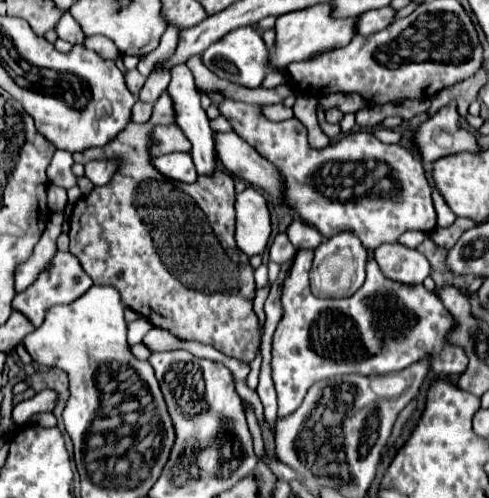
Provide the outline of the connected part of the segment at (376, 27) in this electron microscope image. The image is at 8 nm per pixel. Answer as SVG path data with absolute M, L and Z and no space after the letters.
M383 7L383 9L377 9L377 11L367 11L365 15L357 17L355 31L359 35L373 35L373 33L385 29L393 21L393 15L395 15L395 11L391 7Z

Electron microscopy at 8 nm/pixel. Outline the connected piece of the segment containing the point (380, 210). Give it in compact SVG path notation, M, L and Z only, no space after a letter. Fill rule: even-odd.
M227 99L221 105L221 115L229 119L229 123L233 125L233 131L245 139L249 145L253 145L265 159L269 159L271 163L275 163L279 167L279 171L287 177L287 203L289 207L309 225L317 227L321 231L321 235L325 237L333 237L341 231L349 231L355 233L365 249L377 249L383 243L393 243L397 241L397 237L401 233L405 233L407 229L417 229L423 233L429 233L435 229L435 207L433 207L433 199L431 199L431 187L425 179L425 169L423 163L413 157L403 145L395 143L381 143L371 131L353 131L343 135L335 145L327 145L323 149L311 149L307 143L307 129L299 119L287 119L287 121L269 121L257 105L249 107L245 103L237 103ZM373 161L377 163L387 163L393 171L393 187L391 193L387 197L379 197L373 195L373 189L383 189L383 177L375 179L373 177Z

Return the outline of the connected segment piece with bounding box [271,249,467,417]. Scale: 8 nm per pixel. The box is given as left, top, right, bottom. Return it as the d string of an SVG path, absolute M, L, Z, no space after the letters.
M301 249L283 287L283 319L273 335L271 361L278 417L299 409L307 389L315 381L333 375L385 375L401 371L425 355L431 357L431 371L451 375L467 369L465 351L445 343L455 323L437 293L427 291L423 285L391 281L381 273L377 261L369 259L367 279L359 291L345 299L317 299L309 289L311 261L313 251Z

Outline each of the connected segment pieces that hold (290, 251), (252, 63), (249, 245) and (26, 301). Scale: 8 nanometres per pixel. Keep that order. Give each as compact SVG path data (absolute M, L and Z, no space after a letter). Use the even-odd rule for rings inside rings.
M279 233L275 239L273 239L273 245L269 249L269 255L271 255L271 261L275 263L285 263L289 259L293 259L293 255L297 253L297 249L289 243L289 237L287 233Z
M237 27L237 29L229 31L225 37L221 37L209 49L205 49L201 59L203 59L203 65L207 69L211 69L217 77L227 79L237 85L243 85L243 87L251 87L251 89L261 85L261 81L269 69L267 67L269 51L267 51L261 35L253 27Z
M247 187L237 195L235 213L237 247L249 257L263 253L271 235L271 219L265 197L255 187Z
M59 251L59 253L53 257L51 267L49 267L47 271L43 271L43 273L39 275L39 279L37 279L31 287L27 287L23 293L17 293L17 295L15 295L15 299L13 299L13 309L17 309L17 311L21 311L23 315L27 315L29 321L31 321L35 327L39 327L41 321L45 319L45 311L47 311L49 307L75 301L75 299L81 297L91 285L93 285L93 281L91 281L91 277L83 271L81 263L79 263L71 253L61 253L61 251Z

